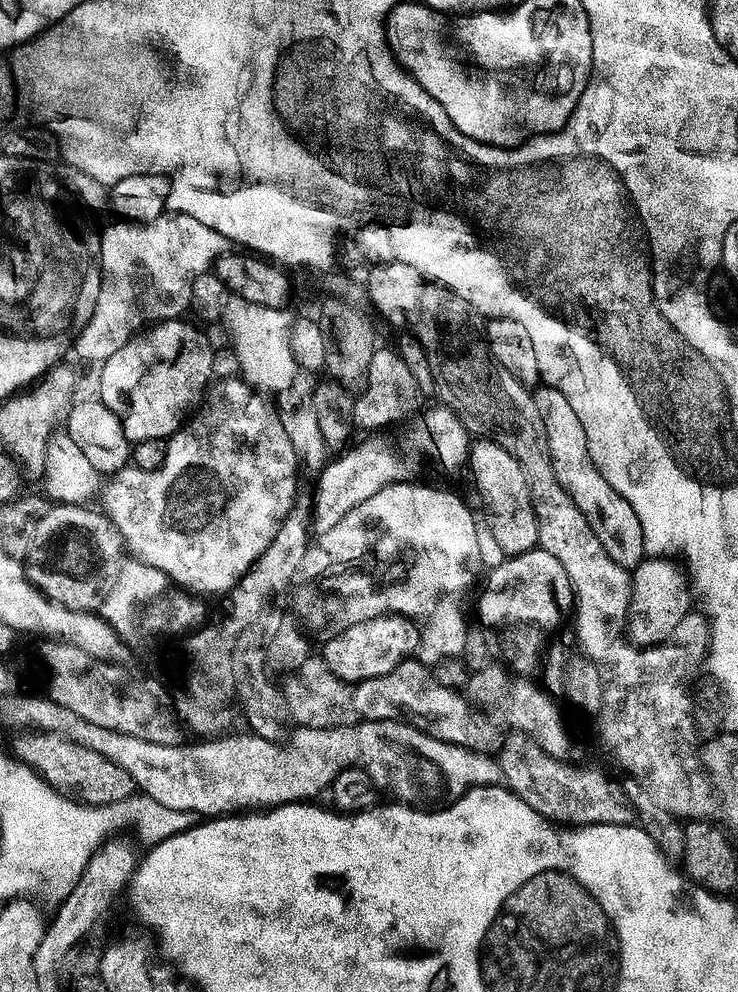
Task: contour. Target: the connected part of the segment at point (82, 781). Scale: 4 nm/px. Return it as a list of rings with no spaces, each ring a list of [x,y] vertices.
[[[24,732],[17,736],[20,737],[14,744],[15,757],[35,769],[61,795],[74,797],[81,803],[96,807],[114,805],[135,795],[136,787],[130,774],[98,751],[78,746],[49,732]]]

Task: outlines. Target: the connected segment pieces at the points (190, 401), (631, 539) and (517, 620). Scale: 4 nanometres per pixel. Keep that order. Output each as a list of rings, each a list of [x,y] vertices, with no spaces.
[[[170,320],[149,327],[99,369],[99,399],[121,420],[133,445],[175,436],[213,383],[214,349],[203,331],[184,323]]]
[[[547,386],[535,389],[536,409],[540,412],[542,426],[546,434],[546,442],[550,446],[550,462],[554,462],[554,474],[558,474],[558,482],[562,482],[562,490],[570,494],[574,506],[582,510],[582,518],[590,522],[590,530],[598,534],[598,542],[606,546],[606,554],[618,562],[618,566],[635,570],[646,559],[644,551],[644,535],[642,524],[626,498],[606,482],[606,478],[598,470],[594,458],[590,454],[590,446],[582,422],[578,422],[578,414],[574,414],[574,406],[558,390]]]
[[[537,550],[522,556],[513,556],[497,566],[490,580],[490,588],[480,600],[478,620],[488,620],[488,630],[498,630],[507,624],[533,624],[536,628],[560,628],[564,612],[577,607],[576,591],[562,567],[552,554]]]

